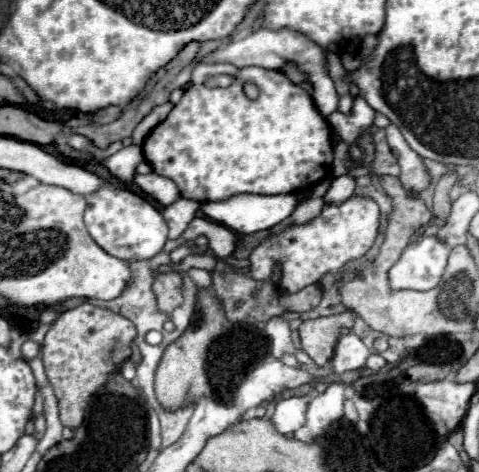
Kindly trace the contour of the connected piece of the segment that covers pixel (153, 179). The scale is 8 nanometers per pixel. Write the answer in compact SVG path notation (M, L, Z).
M151 172L151 174L135 174L135 184L145 194L149 194L157 202L161 202L163 206L169 206L179 198L179 190L177 190L175 182L165 178L165 176L159 176L155 172Z

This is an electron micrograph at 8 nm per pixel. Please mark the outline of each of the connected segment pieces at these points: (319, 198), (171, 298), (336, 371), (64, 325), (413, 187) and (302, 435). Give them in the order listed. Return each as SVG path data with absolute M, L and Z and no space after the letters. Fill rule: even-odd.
M327 178L327 180L321 180L321 182L313 188L311 196L309 196L307 200L303 200L303 202L297 206L297 210L295 210L285 222L281 222L279 226L275 226L271 232L279 232L279 230L283 230L283 228L287 228L287 226L291 226L291 224L303 224L303 222L315 218L315 216L321 212L321 208L323 208L323 196L327 194L329 186L331 186L331 180L329 180L329 178Z
M159 274L159 278L153 284L153 292L157 294L159 308L165 312L171 312L177 304L181 304L181 276L179 274Z
M345 334L337 340L333 358L331 358L331 372L333 376L341 376L347 370L357 370L361 366L365 366L367 356L371 354L371 350L361 342L361 338L357 334Z
M89 302L63 312L53 326L49 328L41 354L43 366L49 384L59 398L61 422L69 428L75 428L85 414L85 404L89 396L101 390L109 378L109 374L117 372L119 366L131 356L129 344L135 338L135 326L131 320L121 314L93 306Z
M389 124L385 128L385 132L387 132L387 142L391 146L391 152L395 154L395 158L399 160L399 166L401 166L399 180L401 180L403 188L409 192L417 192L417 190L427 188L429 186L429 174L423 166L421 156L409 148L409 144L405 142L405 138L397 126Z
M333 380L327 384L327 388L317 394L317 398L311 400L309 412L307 412L307 422L301 430L297 430L295 438L313 442L315 438L323 436L327 428L333 424L333 420L343 416L343 390L345 384L341 380Z

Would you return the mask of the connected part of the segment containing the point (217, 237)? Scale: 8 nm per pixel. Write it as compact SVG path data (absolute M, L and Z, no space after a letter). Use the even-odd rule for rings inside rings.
M195 218L189 228L177 238L177 240L169 240L163 248L163 252L173 252L175 248L183 246L185 242L189 240L195 240L199 236L205 236L209 240L209 248L219 256L219 258L225 258L229 256L233 250L235 250L235 244L237 244L237 236L233 230L225 228L223 224L217 224L213 220L207 220L207 218Z

